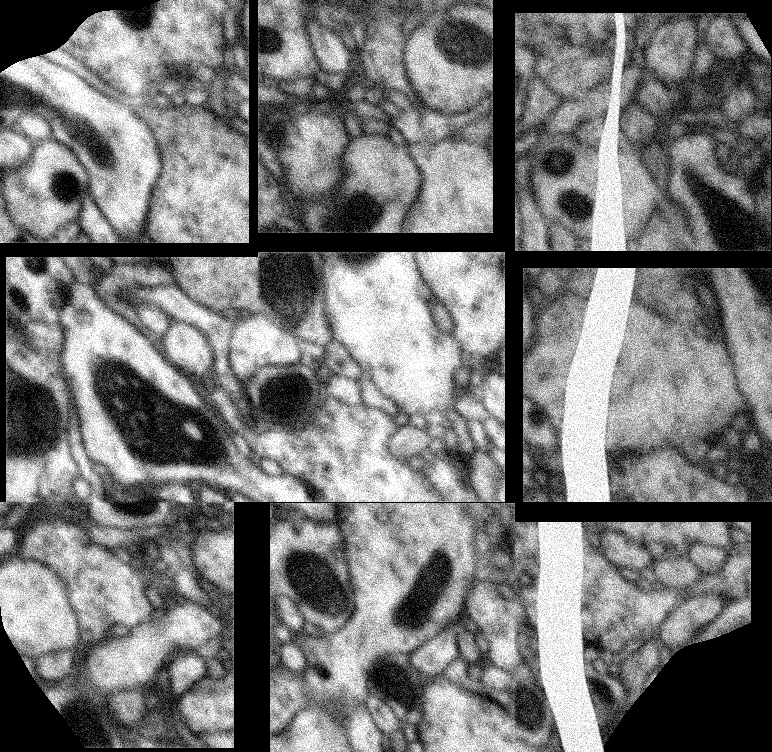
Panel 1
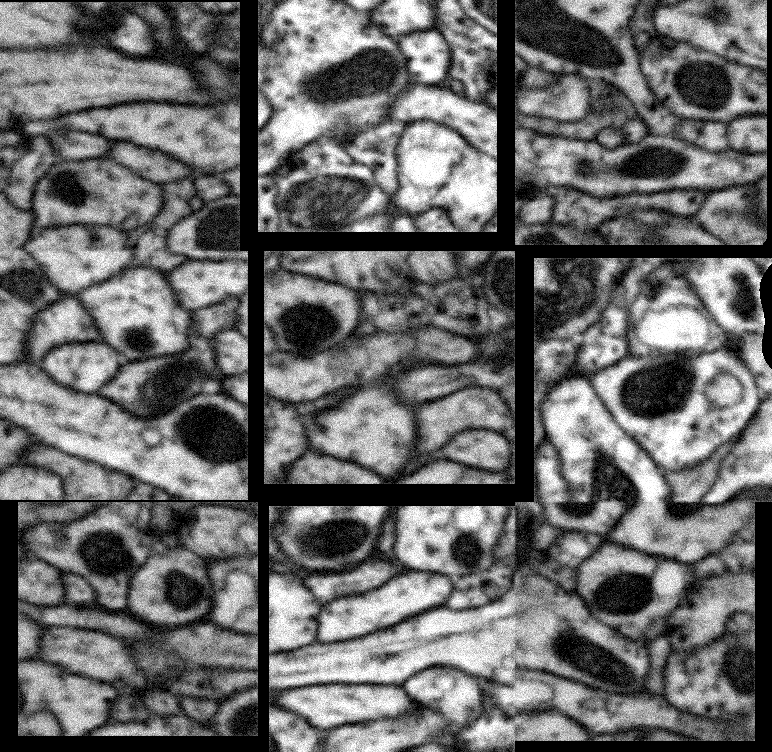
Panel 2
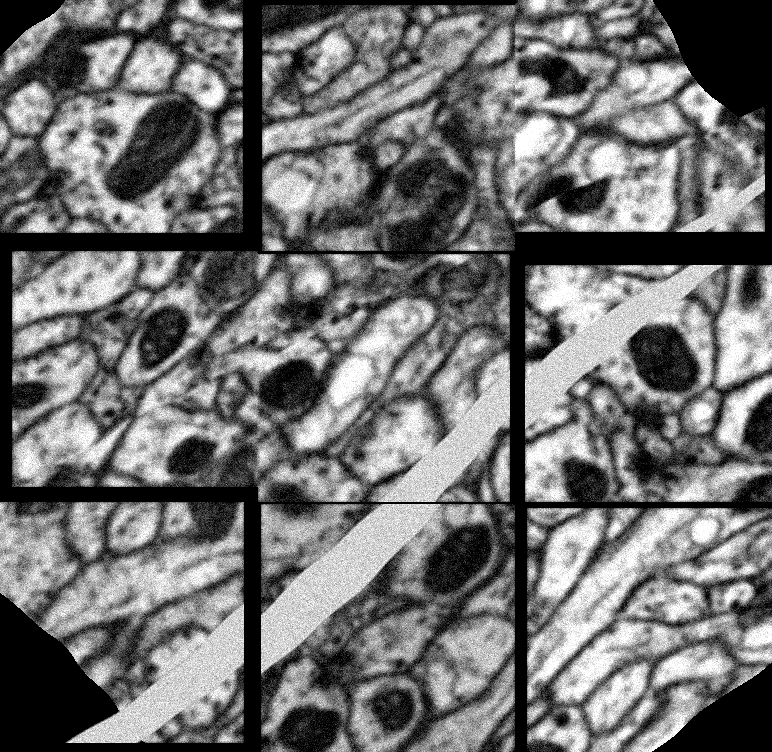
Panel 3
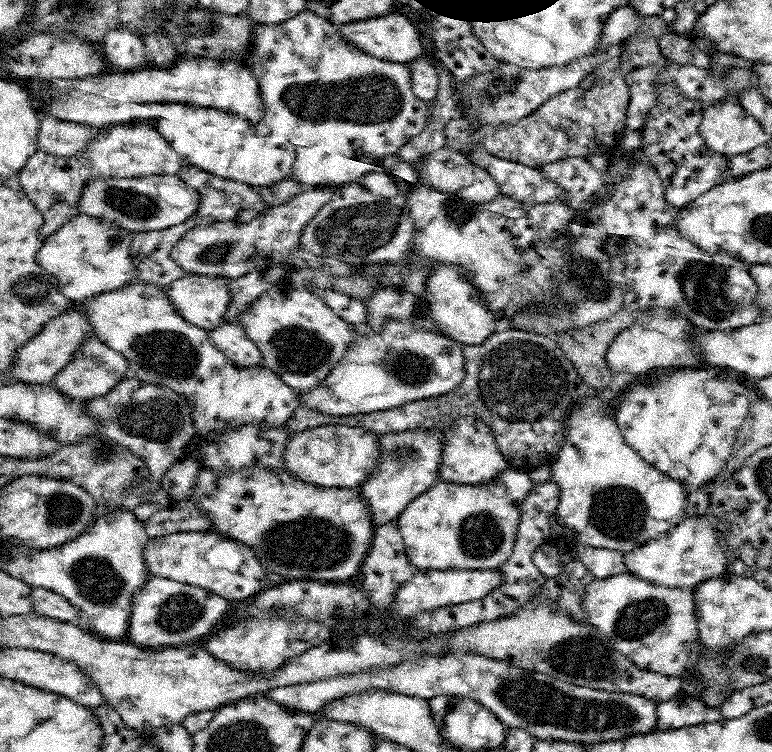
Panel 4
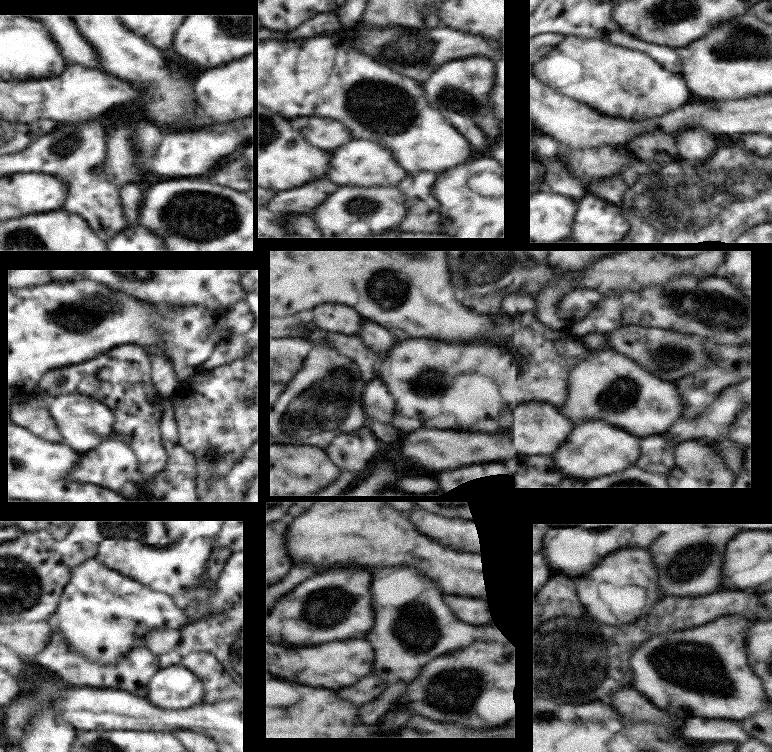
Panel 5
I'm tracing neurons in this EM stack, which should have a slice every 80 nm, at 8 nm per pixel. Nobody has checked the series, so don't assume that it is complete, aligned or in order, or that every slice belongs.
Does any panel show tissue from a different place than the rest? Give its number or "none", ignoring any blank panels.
1

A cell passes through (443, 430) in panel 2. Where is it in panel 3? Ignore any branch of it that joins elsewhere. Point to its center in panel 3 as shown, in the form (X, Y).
(452, 392)

